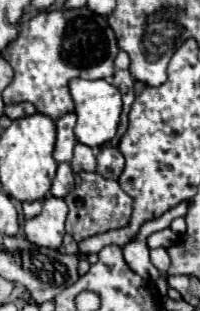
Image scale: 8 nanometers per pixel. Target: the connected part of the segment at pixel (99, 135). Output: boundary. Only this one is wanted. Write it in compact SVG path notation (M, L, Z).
M71 79L69 91L71 91L71 97L75 101L75 115L77 115L75 137L83 145L89 145L89 147L101 147L107 141L111 141L117 133L119 115L121 115L121 95L119 95L119 91L103 79L99 79L99 81Z

